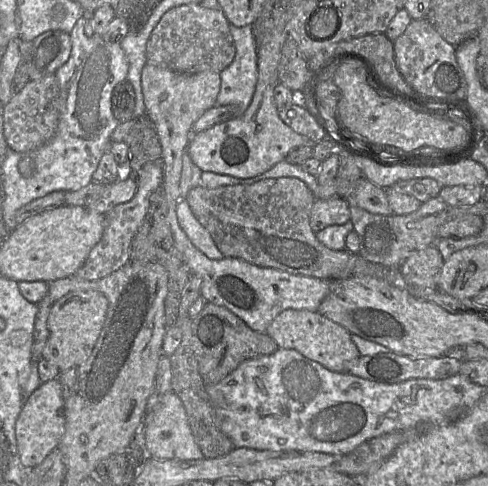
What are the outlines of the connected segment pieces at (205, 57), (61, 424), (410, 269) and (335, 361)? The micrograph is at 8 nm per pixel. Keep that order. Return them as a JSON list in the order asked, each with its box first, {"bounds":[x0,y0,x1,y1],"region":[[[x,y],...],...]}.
[{"bounds":[147,3,236,73],"region":[[[189,3],[169,9],[153,29],[147,44],[147,62],[178,73],[221,73],[234,60],[236,47],[230,23],[220,9]]]},{"bounds":[15,379,65,468],"region":[[[58,379],[42,383],[24,402],[15,428],[19,460],[23,468],[40,465],[54,451],[65,433],[65,401]]]},{"bounds":[401,245,444,288],"region":[[[435,245],[413,252],[401,264],[404,278],[411,284],[424,288],[438,288],[437,280],[444,265],[440,251]]]},{"bounds":[266,309,360,372],"region":[[[286,309],[270,323],[266,332],[279,348],[293,349],[304,357],[320,363],[334,372],[347,372],[347,363],[360,357],[351,333],[319,312],[305,309]]]}]

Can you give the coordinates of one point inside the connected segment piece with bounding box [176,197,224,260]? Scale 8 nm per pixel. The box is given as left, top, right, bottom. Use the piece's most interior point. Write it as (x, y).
(199, 236)

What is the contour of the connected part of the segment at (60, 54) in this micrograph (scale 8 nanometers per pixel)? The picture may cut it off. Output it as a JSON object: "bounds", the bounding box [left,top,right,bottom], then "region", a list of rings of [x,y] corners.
{"bounds":[28,30,71,80],"region":[[[50,30],[31,41],[28,57],[29,80],[39,80],[56,73],[71,53],[71,35],[60,30]]]}

